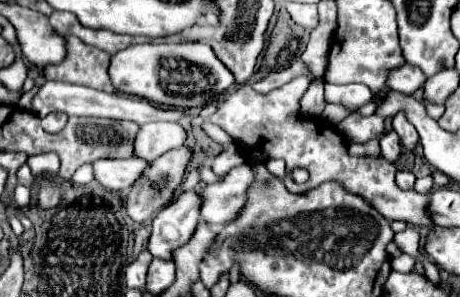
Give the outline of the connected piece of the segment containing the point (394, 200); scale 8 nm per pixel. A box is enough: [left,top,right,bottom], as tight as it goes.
[209,77,433,225]

